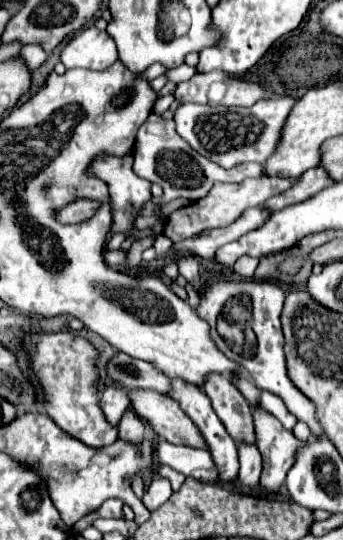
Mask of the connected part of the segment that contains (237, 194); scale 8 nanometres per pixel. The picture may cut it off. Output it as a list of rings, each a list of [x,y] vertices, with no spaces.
[[[248,178],[242,180],[240,184],[214,184],[212,190],[208,192],[206,198],[200,198],[180,210],[174,210],[168,220],[164,222],[164,236],[168,236],[172,242],[180,242],[186,240],[190,236],[200,234],[202,230],[210,230],[210,228],[224,228],[228,224],[232,224],[246,208],[250,206],[262,206],[264,200],[284,192],[286,188],[290,188],[294,184],[294,180],[284,180],[284,178]]]

